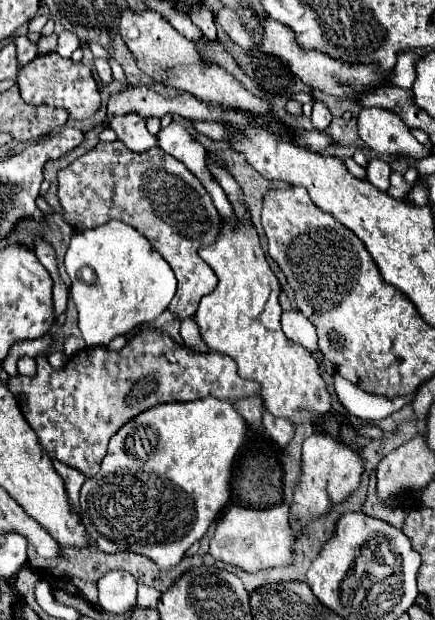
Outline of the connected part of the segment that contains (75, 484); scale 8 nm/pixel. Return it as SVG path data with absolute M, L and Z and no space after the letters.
M52 461L54 463L54 469L60 473L60 477L64 479L66 483L66 491L68 491L68 497L70 497L70 503L72 507L78 507L78 497L80 497L80 487L82 483L86 481L84 473L82 471L76 471L74 467L68 467L60 461Z

